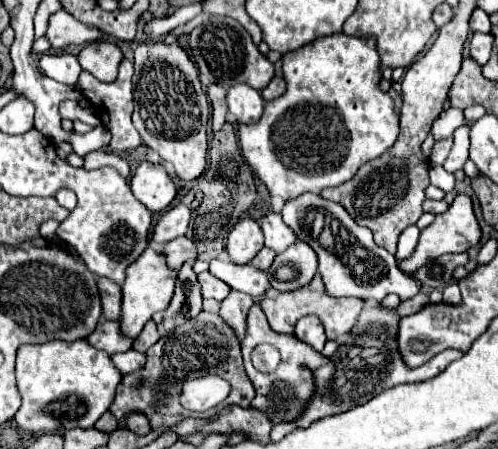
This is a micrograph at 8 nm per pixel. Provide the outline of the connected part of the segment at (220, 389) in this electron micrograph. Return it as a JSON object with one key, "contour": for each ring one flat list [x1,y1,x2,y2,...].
{"contour":[[205,376,185,382,181,402,193,412,205,412,221,404,229,396,229,382,219,376]]}

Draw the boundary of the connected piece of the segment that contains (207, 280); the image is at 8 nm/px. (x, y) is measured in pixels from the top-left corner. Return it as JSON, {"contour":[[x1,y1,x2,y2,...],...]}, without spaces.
{"contour":[[201,272,197,278,199,278,199,284,201,284,203,298,213,298,213,300,221,302,231,292,231,288,223,280,213,278,209,272]]}

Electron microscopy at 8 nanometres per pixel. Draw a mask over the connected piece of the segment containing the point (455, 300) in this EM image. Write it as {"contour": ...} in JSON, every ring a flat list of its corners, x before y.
{"contour":[[455,282,449,284,449,286,443,290,443,302,445,302,445,304,451,304,451,306,461,304,461,290,459,290,459,286,457,286]]}

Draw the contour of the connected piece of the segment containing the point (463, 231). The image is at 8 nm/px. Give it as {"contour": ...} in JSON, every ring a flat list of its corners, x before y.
{"contour":[[457,194,453,204,447,208,447,212,437,214,433,224,429,224,425,230,421,230,421,238,419,238,419,244,417,244,413,256,399,262,399,268,405,274,415,274,415,270,425,266,433,258,439,258,447,252,467,252,469,248,479,244,479,240,481,240,481,228,479,228,475,214,473,214,473,202,467,194]]}

